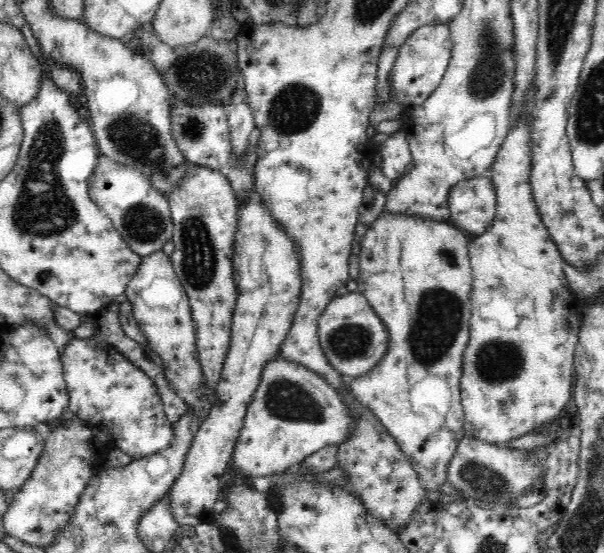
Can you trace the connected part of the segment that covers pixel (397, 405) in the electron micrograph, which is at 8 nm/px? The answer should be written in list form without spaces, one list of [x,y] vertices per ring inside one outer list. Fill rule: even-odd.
[[[385,212],[367,229],[361,241],[361,261],[356,278],[358,293],[367,298],[389,332],[389,347],[384,358],[367,373],[345,379],[342,385],[363,406],[376,415],[392,435],[414,470],[425,482],[425,489],[439,490],[448,481],[448,465],[465,433],[461,403],[461,363],[470,337],[472,319],[473,274],[468,256],[469,235],[452,223],[441,223],[421,216],[397,216]],[[427,377],[439,377],[439,393],[433,395],[431,383],[421,385],[421,399],[415,391],[417,383]]]

